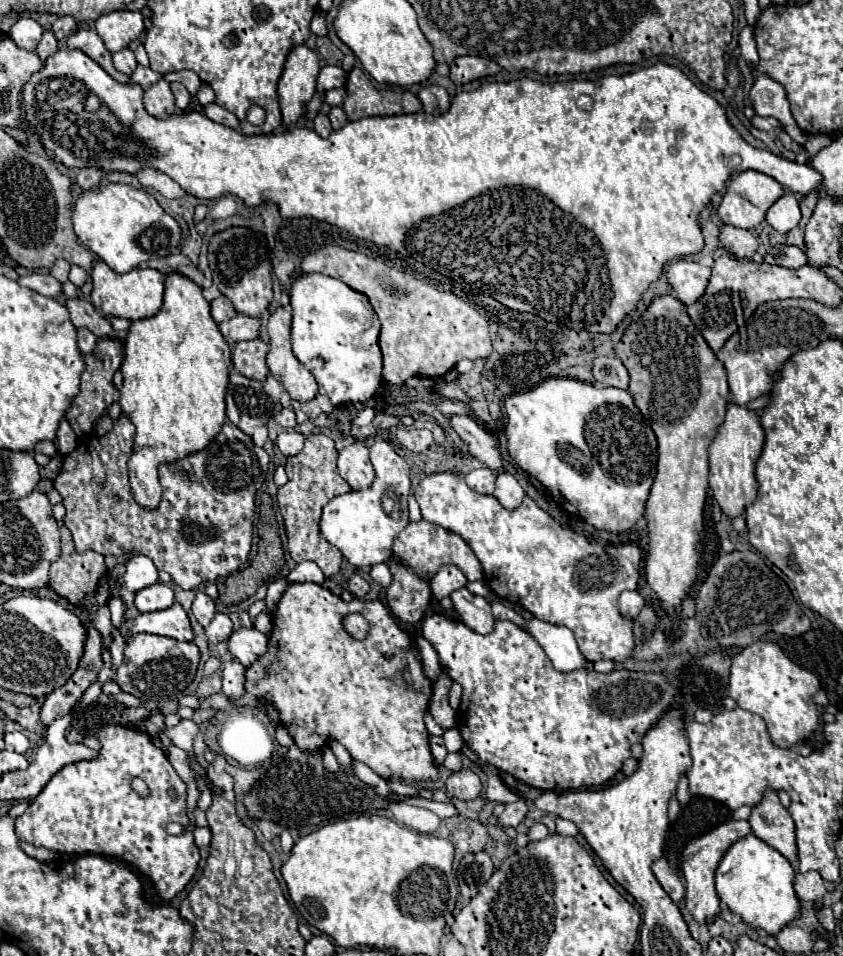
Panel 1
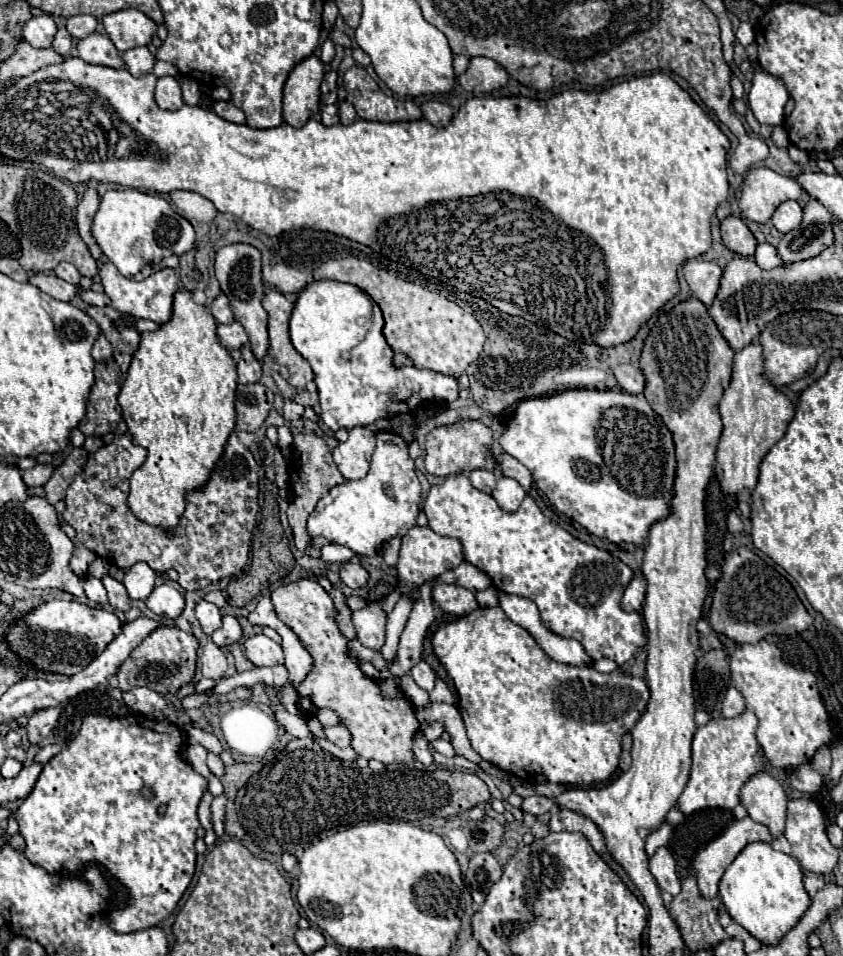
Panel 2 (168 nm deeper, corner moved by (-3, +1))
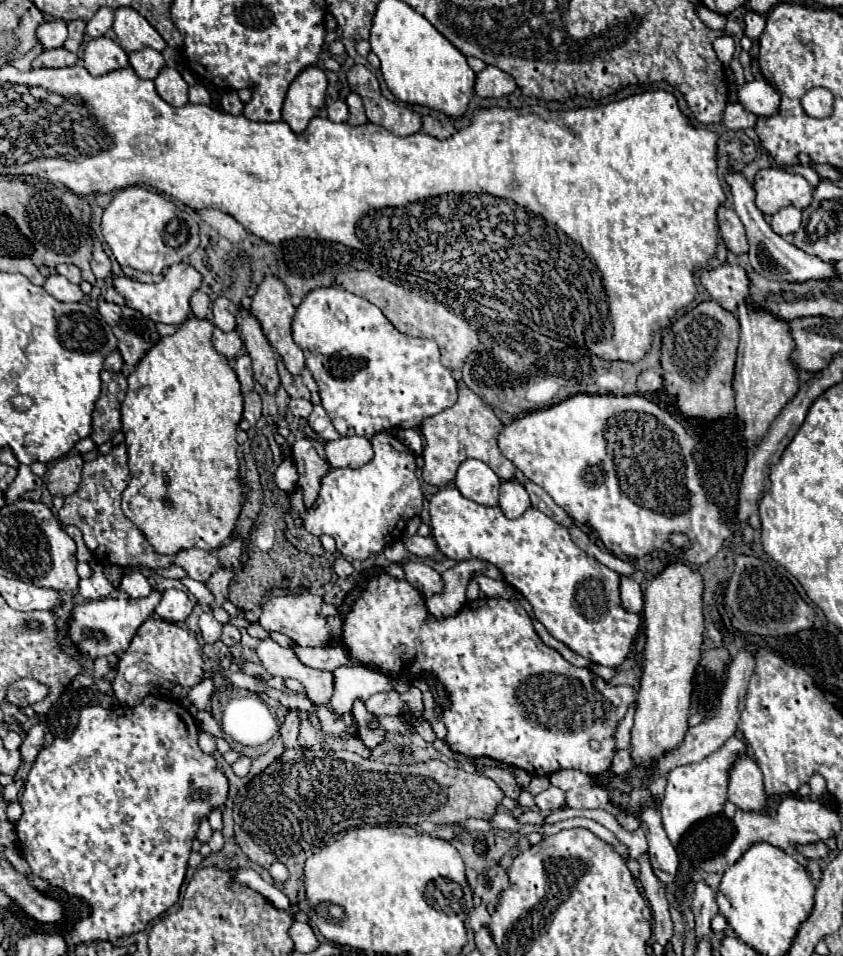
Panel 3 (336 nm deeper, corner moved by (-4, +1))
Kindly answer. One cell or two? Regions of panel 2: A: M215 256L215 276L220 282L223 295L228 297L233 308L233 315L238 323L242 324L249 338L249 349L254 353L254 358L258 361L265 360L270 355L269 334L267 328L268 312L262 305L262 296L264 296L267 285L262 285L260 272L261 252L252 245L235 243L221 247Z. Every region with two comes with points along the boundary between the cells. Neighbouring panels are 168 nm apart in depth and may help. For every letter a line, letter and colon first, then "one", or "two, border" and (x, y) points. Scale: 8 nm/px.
A: one

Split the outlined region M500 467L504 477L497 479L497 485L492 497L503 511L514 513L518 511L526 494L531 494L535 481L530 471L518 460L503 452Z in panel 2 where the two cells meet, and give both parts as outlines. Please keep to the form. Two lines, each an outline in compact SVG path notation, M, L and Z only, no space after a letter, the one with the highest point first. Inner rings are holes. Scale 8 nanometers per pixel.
M503 452L502 455L500 467L504 473L503 475L518 481L520 486L526 490L526 493L531 494L532 488L535 488L535 481L530 471L508 453Z
M504 476L497 479L497 485L492 492L492 497L498 502L503 511L514 513L518 511L522 500L526 498L526 494L526 490L520 486L518 481Z

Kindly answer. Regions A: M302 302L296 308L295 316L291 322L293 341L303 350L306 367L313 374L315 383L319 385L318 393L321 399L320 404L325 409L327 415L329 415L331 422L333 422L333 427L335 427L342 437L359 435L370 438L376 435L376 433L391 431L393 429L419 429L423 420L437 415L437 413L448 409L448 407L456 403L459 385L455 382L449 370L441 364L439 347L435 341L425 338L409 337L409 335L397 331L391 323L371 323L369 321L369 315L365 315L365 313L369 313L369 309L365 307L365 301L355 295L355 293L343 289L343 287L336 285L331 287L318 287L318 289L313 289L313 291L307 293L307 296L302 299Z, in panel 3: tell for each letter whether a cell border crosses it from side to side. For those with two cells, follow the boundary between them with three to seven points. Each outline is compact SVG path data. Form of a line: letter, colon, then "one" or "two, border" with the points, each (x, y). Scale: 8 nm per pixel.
A: one

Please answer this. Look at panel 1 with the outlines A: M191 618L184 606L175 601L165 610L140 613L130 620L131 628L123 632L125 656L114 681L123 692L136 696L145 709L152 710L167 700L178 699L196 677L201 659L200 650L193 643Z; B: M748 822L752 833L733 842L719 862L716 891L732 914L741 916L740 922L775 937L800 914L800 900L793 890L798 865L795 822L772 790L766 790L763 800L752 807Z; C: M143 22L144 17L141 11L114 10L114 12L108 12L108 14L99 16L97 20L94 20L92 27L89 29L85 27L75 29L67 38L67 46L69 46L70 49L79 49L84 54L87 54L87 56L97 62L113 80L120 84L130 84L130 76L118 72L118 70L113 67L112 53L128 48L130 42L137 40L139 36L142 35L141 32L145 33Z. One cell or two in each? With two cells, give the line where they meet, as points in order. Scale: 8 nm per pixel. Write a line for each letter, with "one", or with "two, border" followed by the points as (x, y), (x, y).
A: two, border (128, 631), (132, 634), (148, 632), (167, 635), (179, 640), (192, 642)
B: two, border (752, 832), (774, 847), (796, 868)
C: two, border (92, 26), (103, 44), (112, 52)

